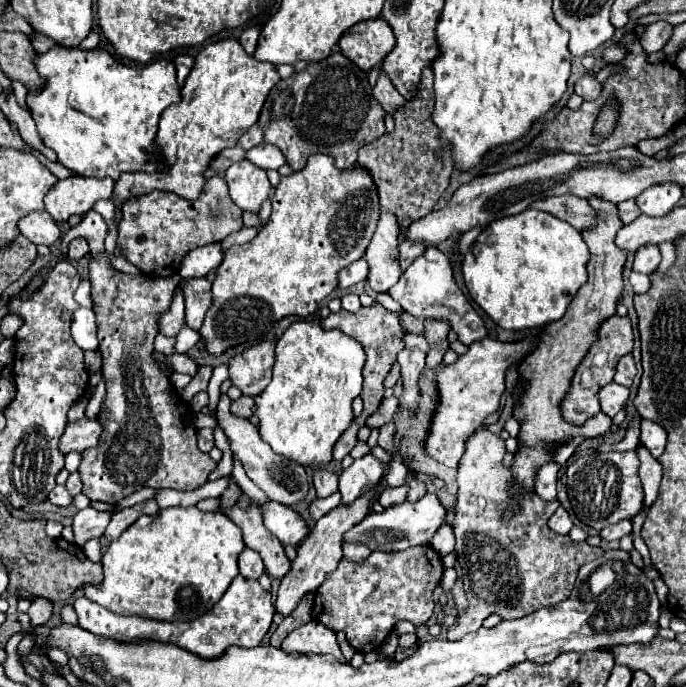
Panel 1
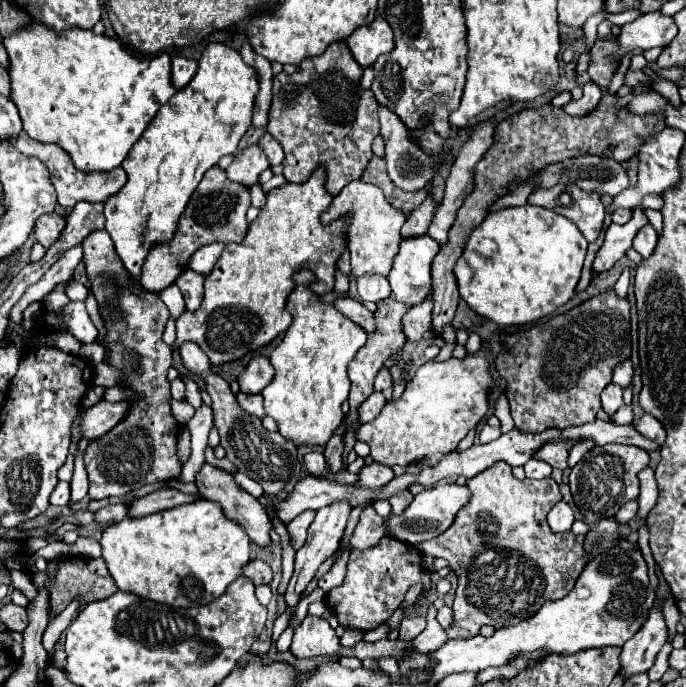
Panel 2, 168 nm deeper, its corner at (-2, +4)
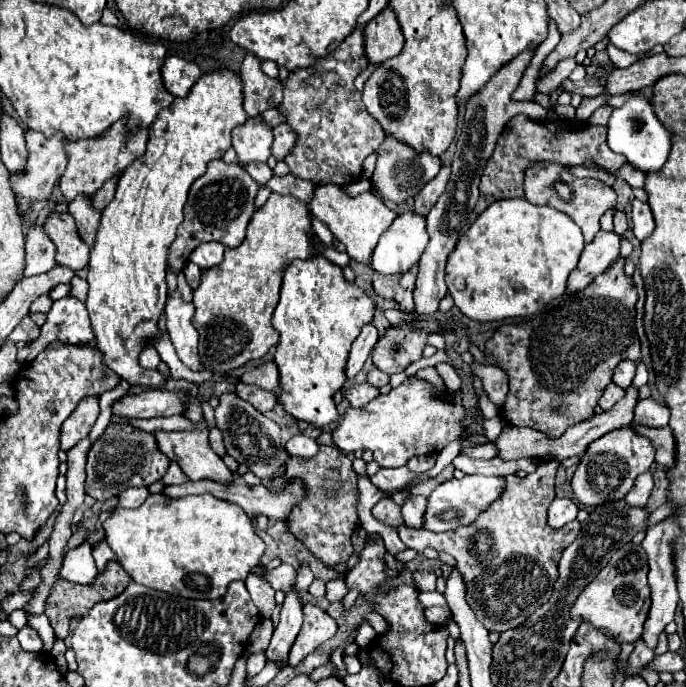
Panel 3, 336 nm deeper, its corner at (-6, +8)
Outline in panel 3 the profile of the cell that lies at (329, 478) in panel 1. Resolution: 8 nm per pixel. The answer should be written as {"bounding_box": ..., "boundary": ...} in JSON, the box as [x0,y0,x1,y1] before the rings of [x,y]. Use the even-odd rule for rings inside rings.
{"bounding_box":[288,434,318,458],"boundary":[[[300,434],[300,436],[294,436],[292,440],[288,440],[288,452],[292,452],[292,456],[312,458],[318,454],[318,444],[314,438]]]}

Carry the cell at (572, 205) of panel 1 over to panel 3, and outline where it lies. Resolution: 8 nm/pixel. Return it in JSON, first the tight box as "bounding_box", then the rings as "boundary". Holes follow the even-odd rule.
{"bounding_box":[524,164,616,242],"boundary":[[[532,164],[524,180],[526,200],[538,206],[552,206],[560,212],[566,212],[582,230],[584,240],[592,242],[600,232],[602,214],[616,204],[616,192],[596,178],[576,178],[564,166],[558,164]],[[562,192],[562,194],[560,194]]]}

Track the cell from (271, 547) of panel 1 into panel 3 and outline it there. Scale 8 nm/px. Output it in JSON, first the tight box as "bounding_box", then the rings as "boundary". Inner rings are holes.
{"bounding_box":[154,432,234,484],"boundary":[[[154,432],[160,450],[186,472],[190,480],[214,480],[232,484],[234,472],[210,450],[208,432]]]}

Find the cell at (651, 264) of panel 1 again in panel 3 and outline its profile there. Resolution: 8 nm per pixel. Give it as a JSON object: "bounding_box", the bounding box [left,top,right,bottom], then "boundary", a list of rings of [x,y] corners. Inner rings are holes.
{"bounding_box":[632,200,654,242],"boundary":[[[634,200],[632,202],[632,224],[634,224],[634,236],[644,242],[654,232],[654,214],[648,204]]]}

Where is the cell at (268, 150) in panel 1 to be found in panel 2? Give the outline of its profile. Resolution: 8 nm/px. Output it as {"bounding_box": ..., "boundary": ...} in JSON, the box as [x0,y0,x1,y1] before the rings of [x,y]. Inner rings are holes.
{"bounding_box":[258,132,284,166],"boundary":[[[266,132],[266,134],[260,138],[258,146],[266,152],[266,156],[268,156],[268,160],[270,160],[270,164],[272,164],[272,166],[282,164],[282,160],[284,160],[284,152],[282,152],[280,142],[278,142],[274,136],[270,136],[270,134]]]}

